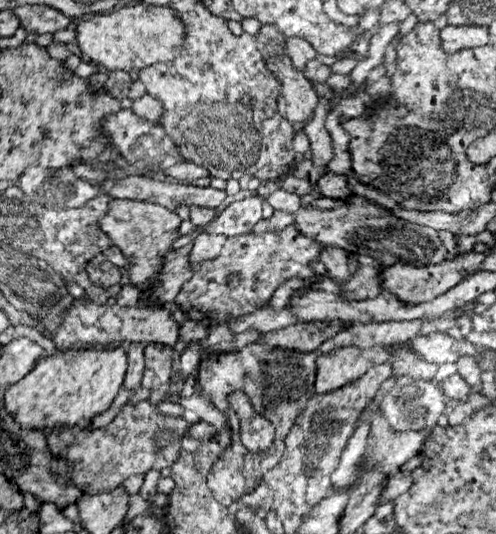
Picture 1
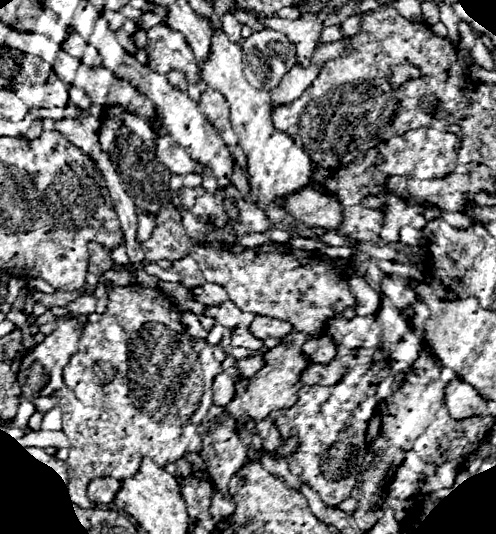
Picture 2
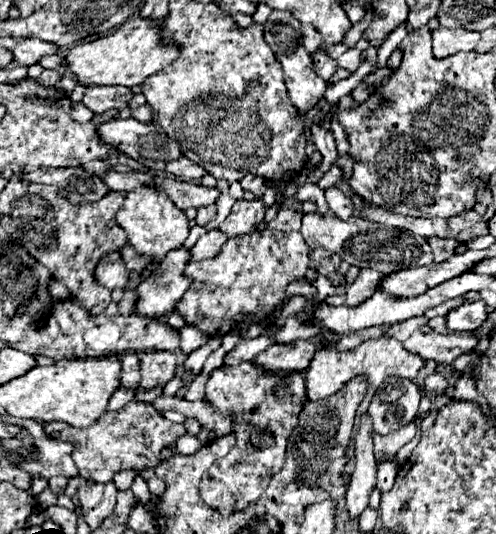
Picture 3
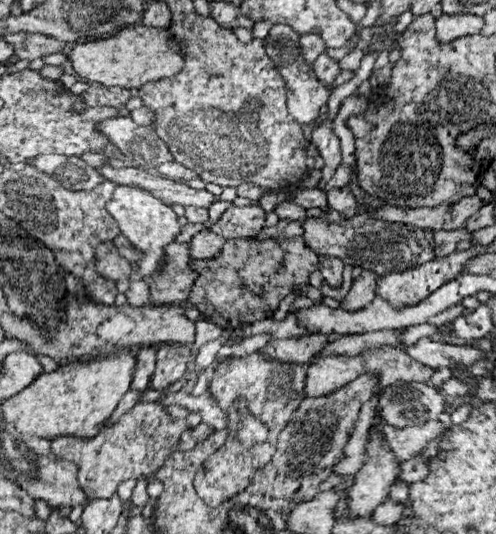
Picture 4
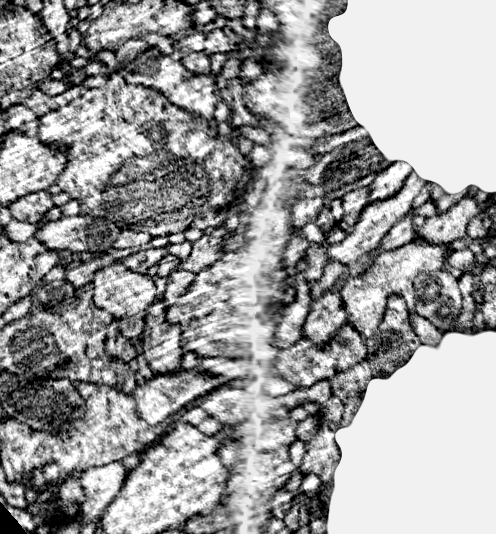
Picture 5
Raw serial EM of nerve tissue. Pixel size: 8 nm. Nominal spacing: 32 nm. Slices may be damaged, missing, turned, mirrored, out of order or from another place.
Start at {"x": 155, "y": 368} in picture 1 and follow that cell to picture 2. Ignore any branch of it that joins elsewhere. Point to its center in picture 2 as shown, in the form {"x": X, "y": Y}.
{"x": 399, "y": 294}

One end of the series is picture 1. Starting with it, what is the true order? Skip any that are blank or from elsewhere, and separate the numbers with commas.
1, 4, 3, 5, 2

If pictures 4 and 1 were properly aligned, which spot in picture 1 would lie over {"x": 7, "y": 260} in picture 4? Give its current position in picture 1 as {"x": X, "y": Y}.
{"x": 1, "y": 270}

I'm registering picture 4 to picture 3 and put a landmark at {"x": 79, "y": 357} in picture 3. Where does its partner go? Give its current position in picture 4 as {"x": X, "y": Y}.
{"x": 90, "y": 358}

